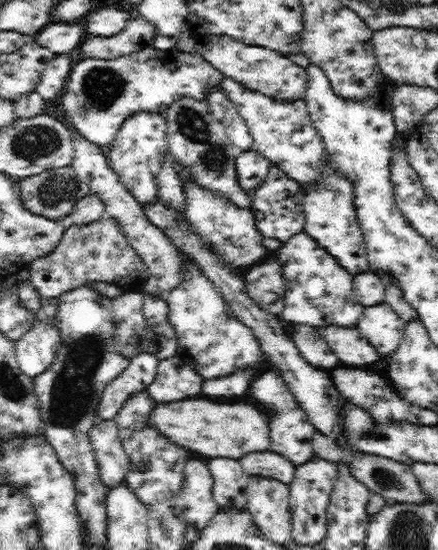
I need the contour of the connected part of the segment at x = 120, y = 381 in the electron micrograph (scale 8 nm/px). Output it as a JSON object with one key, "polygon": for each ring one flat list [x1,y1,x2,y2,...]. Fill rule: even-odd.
{"polygon":[[141,351,132,356,127,369,107,383,98,407,98,421,114,420,126,401,134,395,147,392,158,373,158,357,151,351]]}

